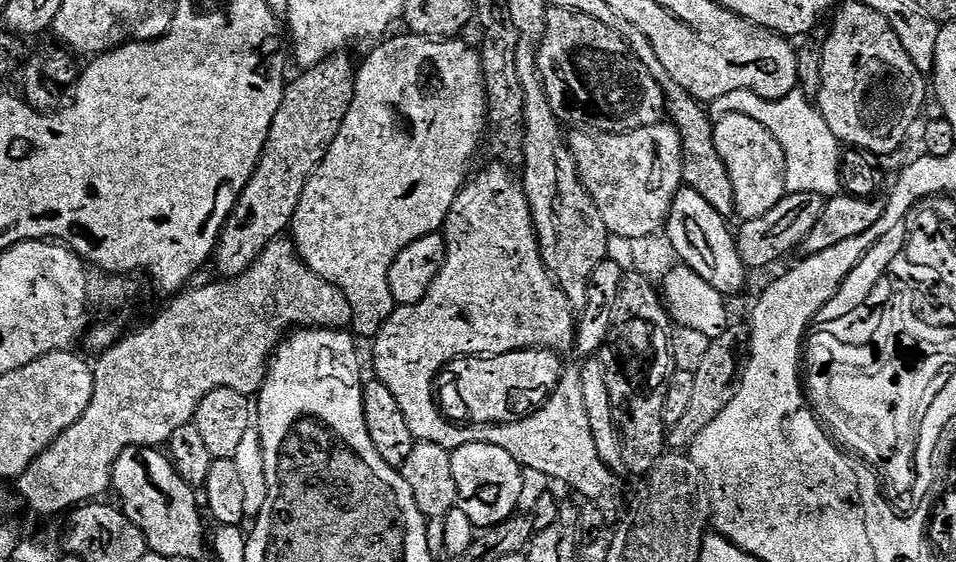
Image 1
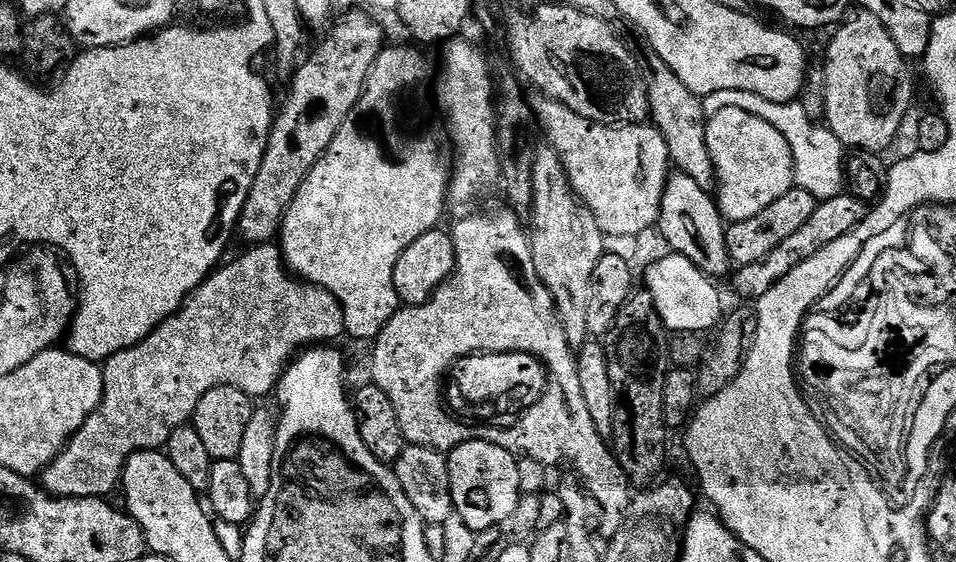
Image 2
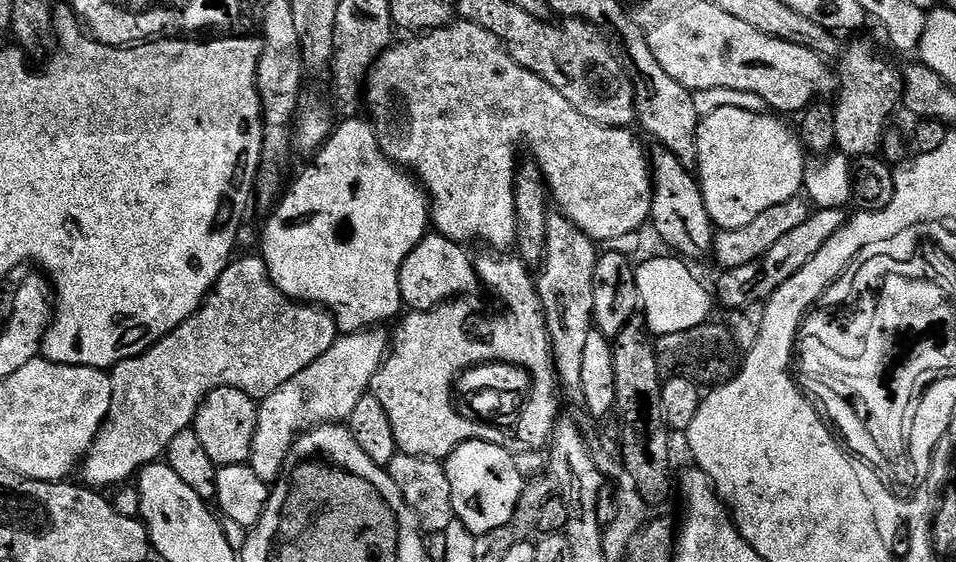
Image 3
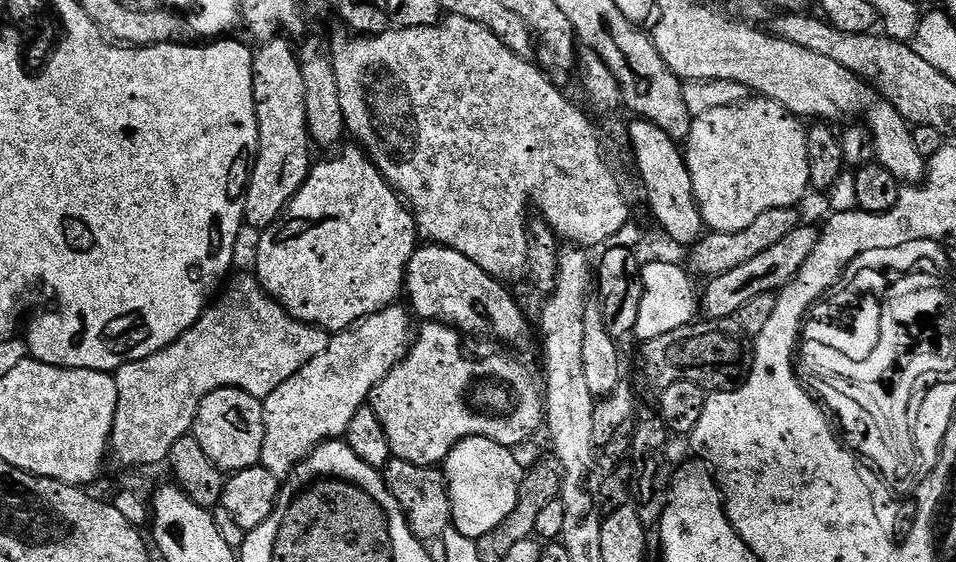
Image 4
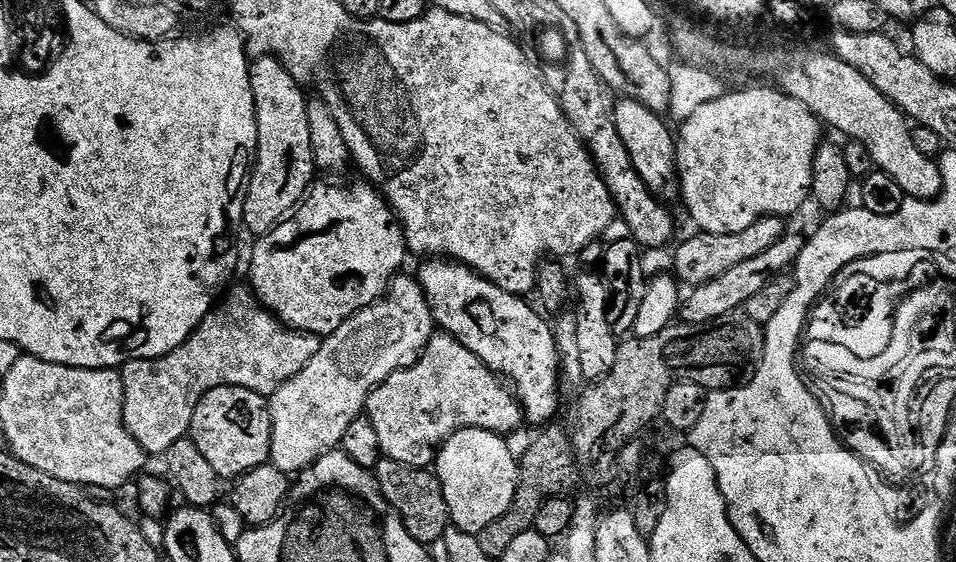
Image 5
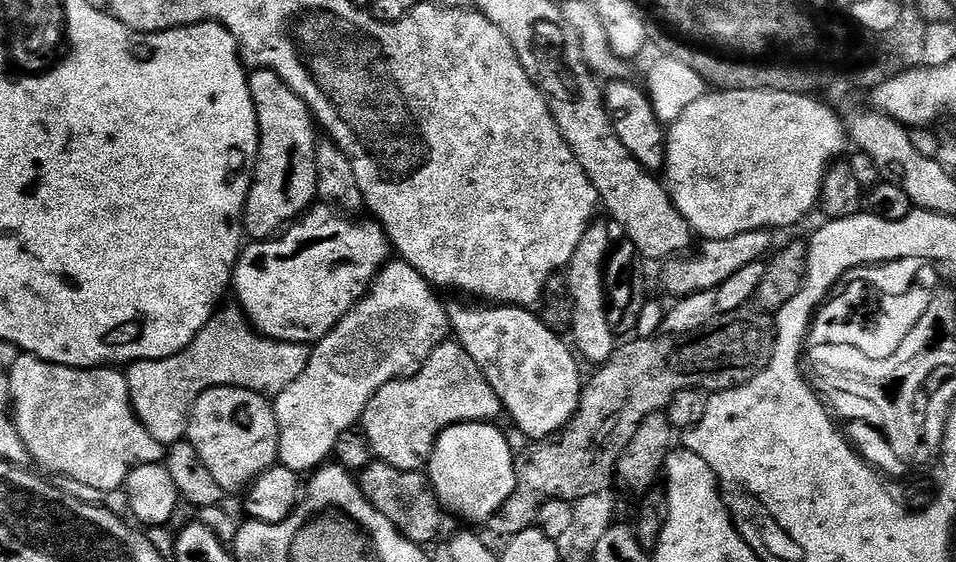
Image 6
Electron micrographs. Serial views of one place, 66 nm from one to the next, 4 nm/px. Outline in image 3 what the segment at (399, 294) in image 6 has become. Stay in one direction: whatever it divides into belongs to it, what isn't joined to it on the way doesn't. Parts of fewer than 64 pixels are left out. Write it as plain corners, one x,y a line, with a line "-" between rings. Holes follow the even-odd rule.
377,326
365,328
363,332
350,332
341,335
334,342
334,346
330,346
330,350
326,350
326,354
322,354
322,358
318,358
318,362
306,366
306,370
302,370
302,374
290,378
290,382
278,386
278,390
274,390
274,394
259,401
256,409
258,422
254,430
254,442
250,457
250,465
258,478
262,478
265,482
279,480
280,471
284,469
284,460
292,449
292,443
297,436
307,432
309,428
347,421
350,410
354,410
358,398
362,398
371,389
374,374
384,365
384,357
390,351
390,336
389,333
384,333
384,330
383,327

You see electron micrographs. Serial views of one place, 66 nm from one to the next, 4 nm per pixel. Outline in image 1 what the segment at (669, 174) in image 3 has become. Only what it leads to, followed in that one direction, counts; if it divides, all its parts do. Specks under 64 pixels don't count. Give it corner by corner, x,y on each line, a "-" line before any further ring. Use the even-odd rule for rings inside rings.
682,186
676,191
676,197
668,211
666,233
681,265
689,267
725,298
732,298
735,292
743,290
750,270
738,254
736,237
733,229
728,229
728,223
725,216
718,214
718,210
714,210
714,206
702,198
702,194

